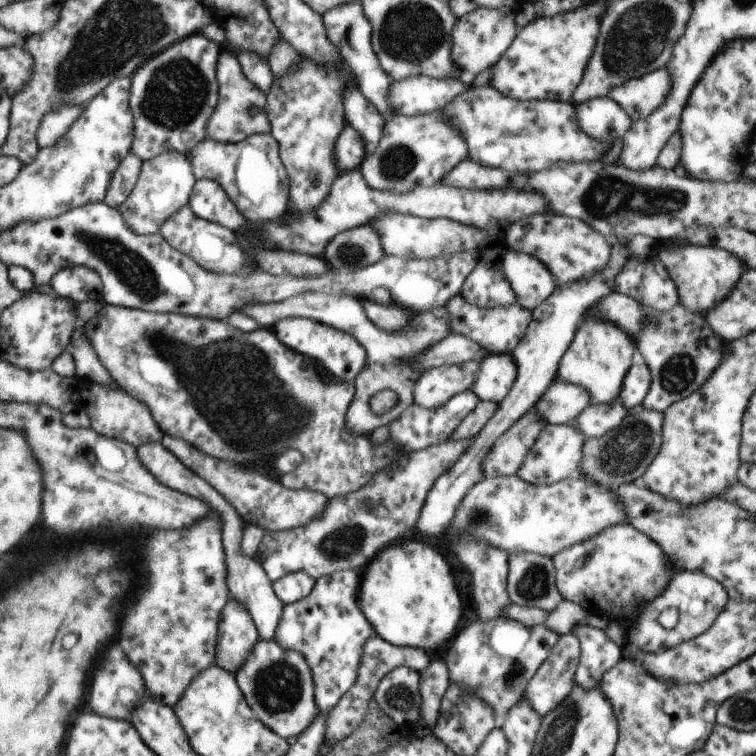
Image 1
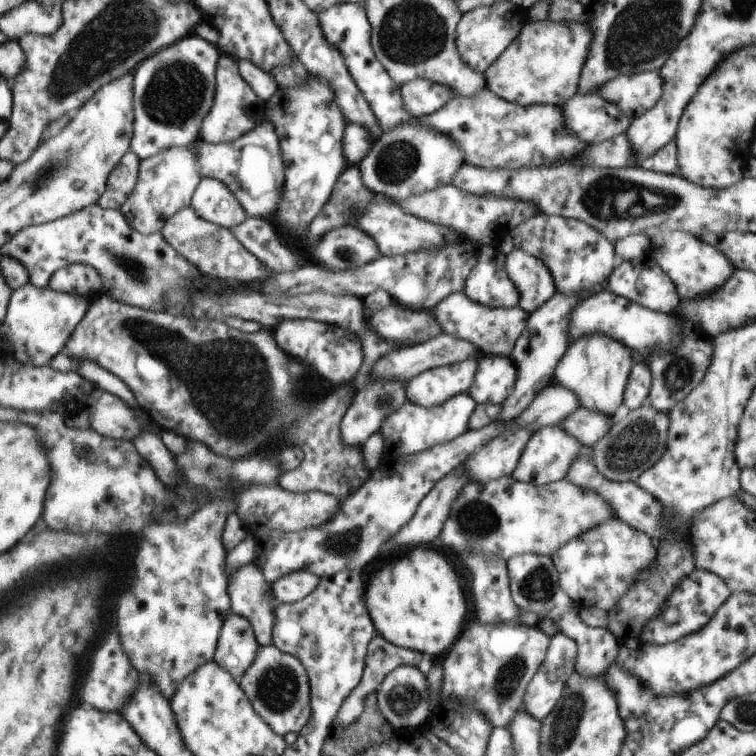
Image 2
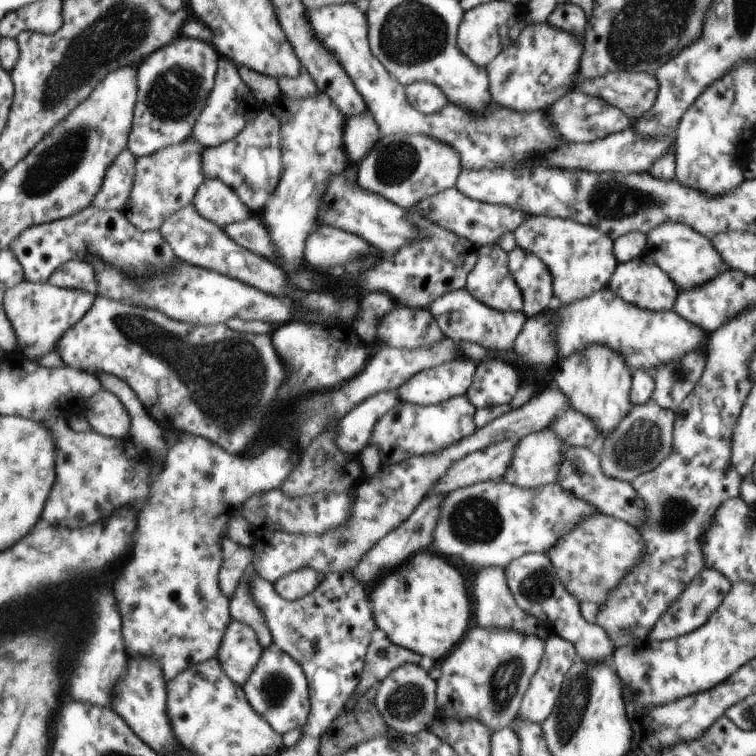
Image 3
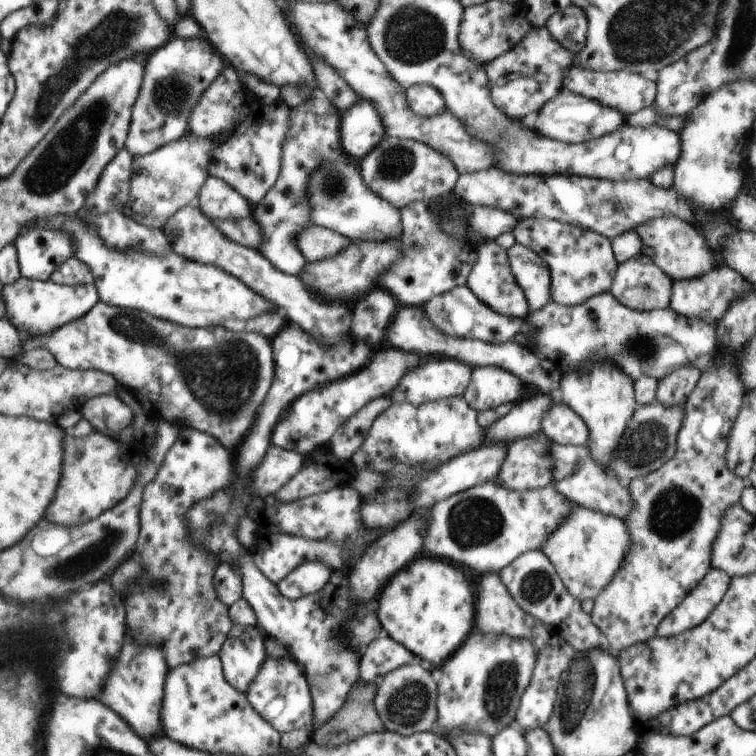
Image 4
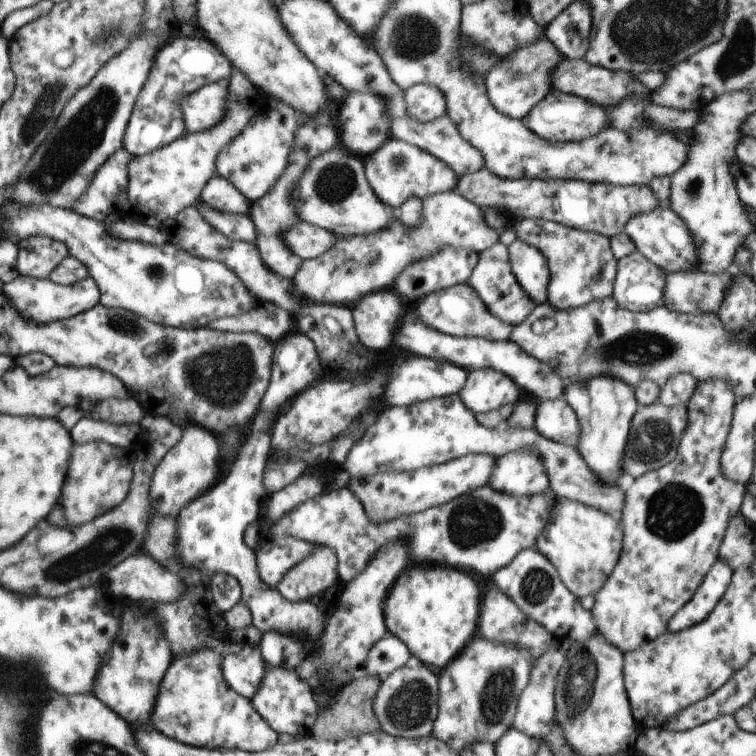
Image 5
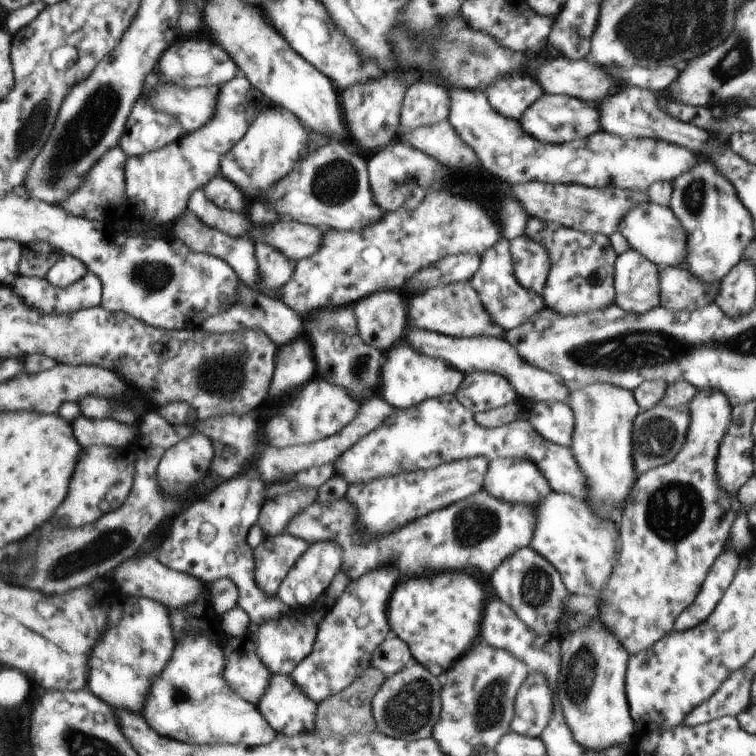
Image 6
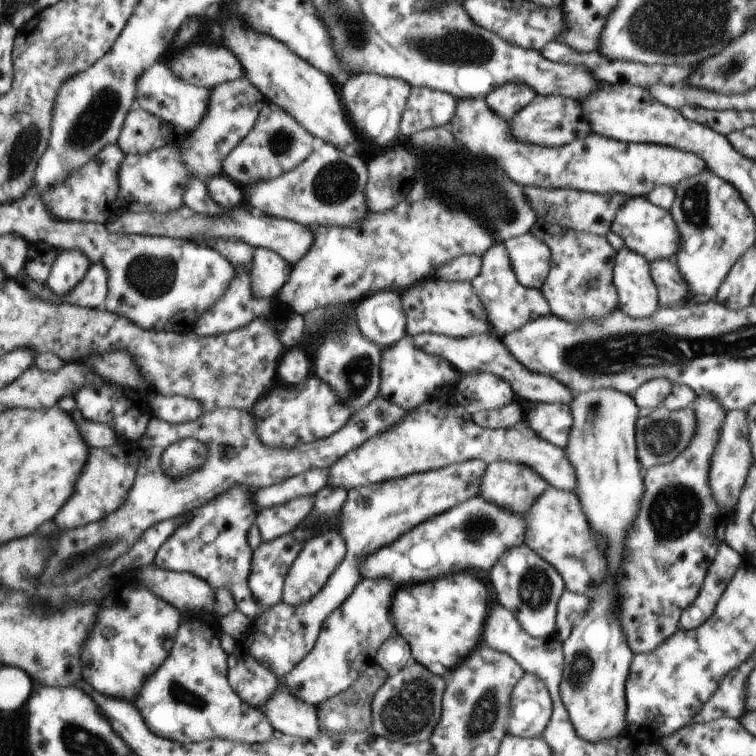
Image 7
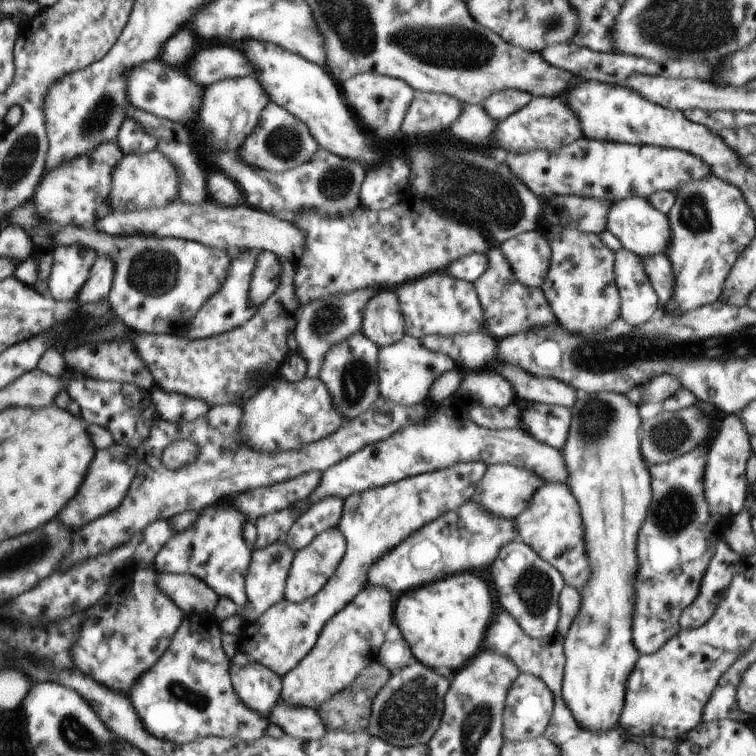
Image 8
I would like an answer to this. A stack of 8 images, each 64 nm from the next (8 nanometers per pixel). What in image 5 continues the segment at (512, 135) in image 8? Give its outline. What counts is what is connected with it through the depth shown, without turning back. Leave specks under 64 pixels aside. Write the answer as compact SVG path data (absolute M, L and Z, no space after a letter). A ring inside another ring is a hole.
M557 91L550 93L544 100L535 104L527 116L529 130L538 134L540 138L552 142L582 142L586 138L592 138L592 136L611 128L610 116L608 116L606 107L584 100L579 96Z

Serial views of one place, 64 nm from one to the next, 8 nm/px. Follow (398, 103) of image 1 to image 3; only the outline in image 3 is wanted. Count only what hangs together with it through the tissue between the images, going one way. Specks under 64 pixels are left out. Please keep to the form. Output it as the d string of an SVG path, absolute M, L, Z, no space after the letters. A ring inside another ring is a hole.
M414 82L405 86L406 102L420 114L429 115L441 111L448 104L444 92L432 82Z

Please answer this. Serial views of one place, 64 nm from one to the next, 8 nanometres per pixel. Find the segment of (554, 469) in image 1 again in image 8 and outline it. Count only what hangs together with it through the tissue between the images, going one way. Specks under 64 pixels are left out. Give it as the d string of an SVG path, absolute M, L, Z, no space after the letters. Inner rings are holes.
M497 463L487 466L487 472L477 485L471 502L478 504L485 512L500 519L515 520L528 505L542 480L532 472L510 464Z

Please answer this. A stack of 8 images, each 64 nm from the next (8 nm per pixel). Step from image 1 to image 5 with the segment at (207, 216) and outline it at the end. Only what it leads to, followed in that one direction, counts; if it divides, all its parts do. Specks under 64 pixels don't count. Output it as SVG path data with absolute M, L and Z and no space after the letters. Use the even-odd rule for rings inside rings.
M218 175L208 180L199 199L206 206L231 215L249 216L252 205L234 184Z

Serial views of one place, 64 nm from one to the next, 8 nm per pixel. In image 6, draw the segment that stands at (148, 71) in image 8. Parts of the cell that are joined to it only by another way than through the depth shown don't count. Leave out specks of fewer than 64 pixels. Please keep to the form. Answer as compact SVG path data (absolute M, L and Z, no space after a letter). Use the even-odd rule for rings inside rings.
M155 68L143 94L146 94L146 100L154 110L172 114L180 120L185 133L191 133L206 126L214 118L220 87L178 88L174 84L166 84Z

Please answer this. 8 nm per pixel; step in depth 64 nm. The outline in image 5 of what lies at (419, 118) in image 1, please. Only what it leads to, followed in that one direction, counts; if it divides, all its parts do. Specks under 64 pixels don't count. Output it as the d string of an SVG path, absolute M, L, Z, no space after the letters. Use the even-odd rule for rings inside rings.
M390 136L378 150L363 158L368 184L386 206L398 210L409 198L428 198L432 194L456 190L458 176L446 162L409 142Z

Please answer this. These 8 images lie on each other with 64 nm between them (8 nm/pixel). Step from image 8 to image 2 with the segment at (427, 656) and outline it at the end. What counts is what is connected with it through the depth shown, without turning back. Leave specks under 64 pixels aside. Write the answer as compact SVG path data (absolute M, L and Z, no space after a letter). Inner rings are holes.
M416 546L384 564L365 584L364 604L374 628L390 644L435 657L446 652L466 627L460 580L442 554Z

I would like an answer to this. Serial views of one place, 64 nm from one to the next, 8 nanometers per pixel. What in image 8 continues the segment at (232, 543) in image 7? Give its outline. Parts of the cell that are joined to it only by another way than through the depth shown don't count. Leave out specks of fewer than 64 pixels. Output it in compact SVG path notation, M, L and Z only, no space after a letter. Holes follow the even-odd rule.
M212 506L202 512L192 530L176 534L155 557L153 568L158 573L191 575L212 588L217 596L232 600L238 608L247 604L245 579L253 552L242 537L243 525L248 521L244 514L232 506Z

